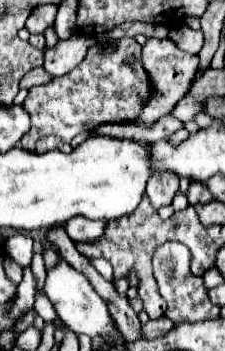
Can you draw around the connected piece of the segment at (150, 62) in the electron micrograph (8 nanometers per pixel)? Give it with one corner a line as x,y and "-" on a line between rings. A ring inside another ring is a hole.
148,40
142,48
142,66
148,72
150,78
150,98
142,102
142,110
136,118
128,120
130,124
142,124
142,126
150,126
154,124
158,118
166,116
180,98
184,98
184,94
190,90
192,80
196,76
196,68
198,68
198,58
182,52
172,40

